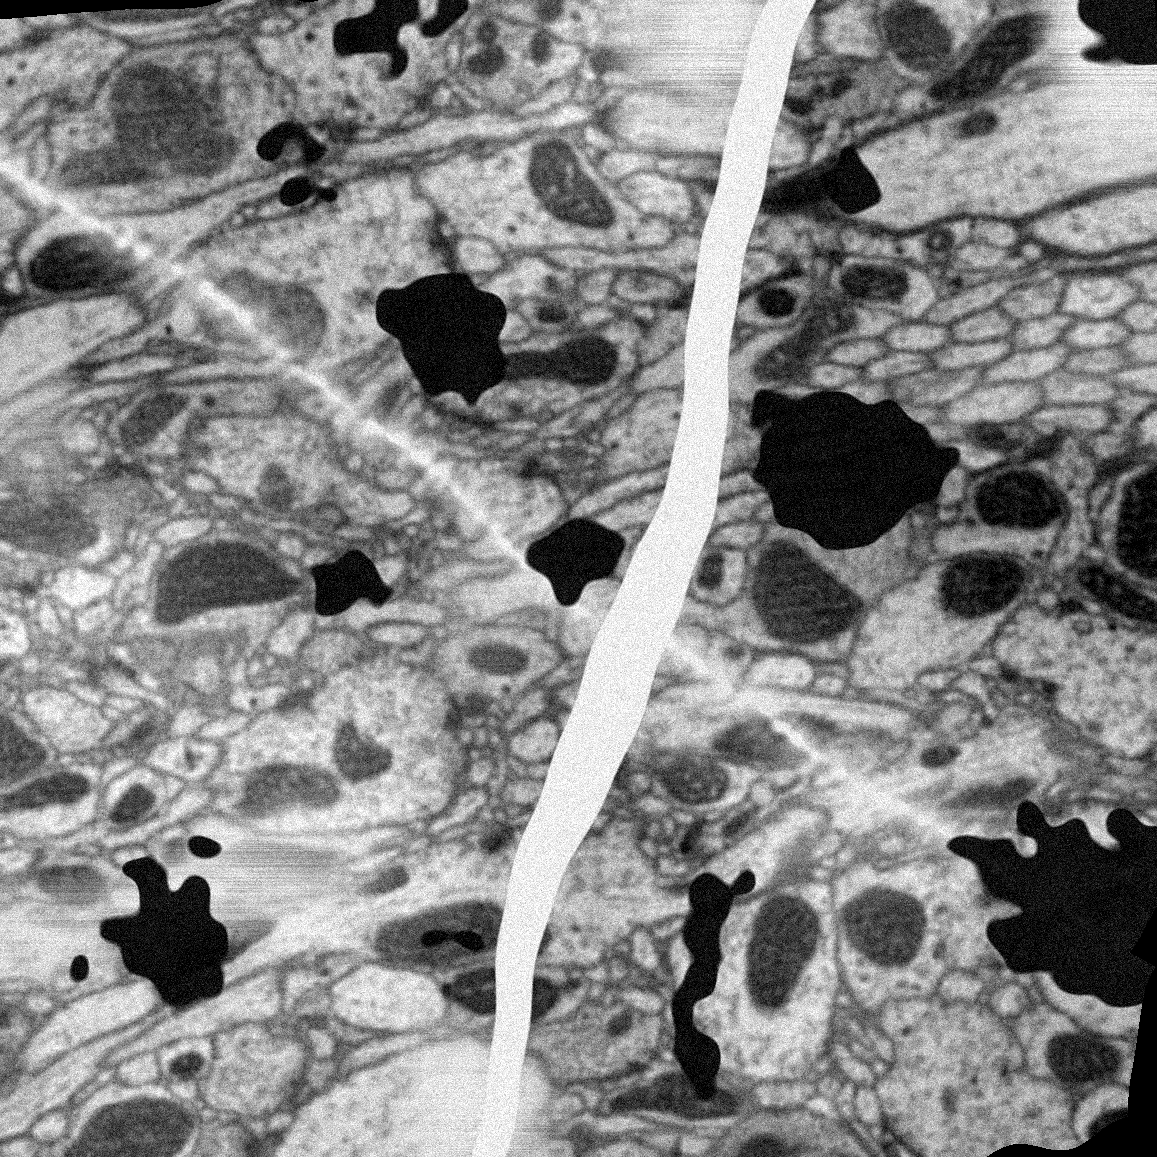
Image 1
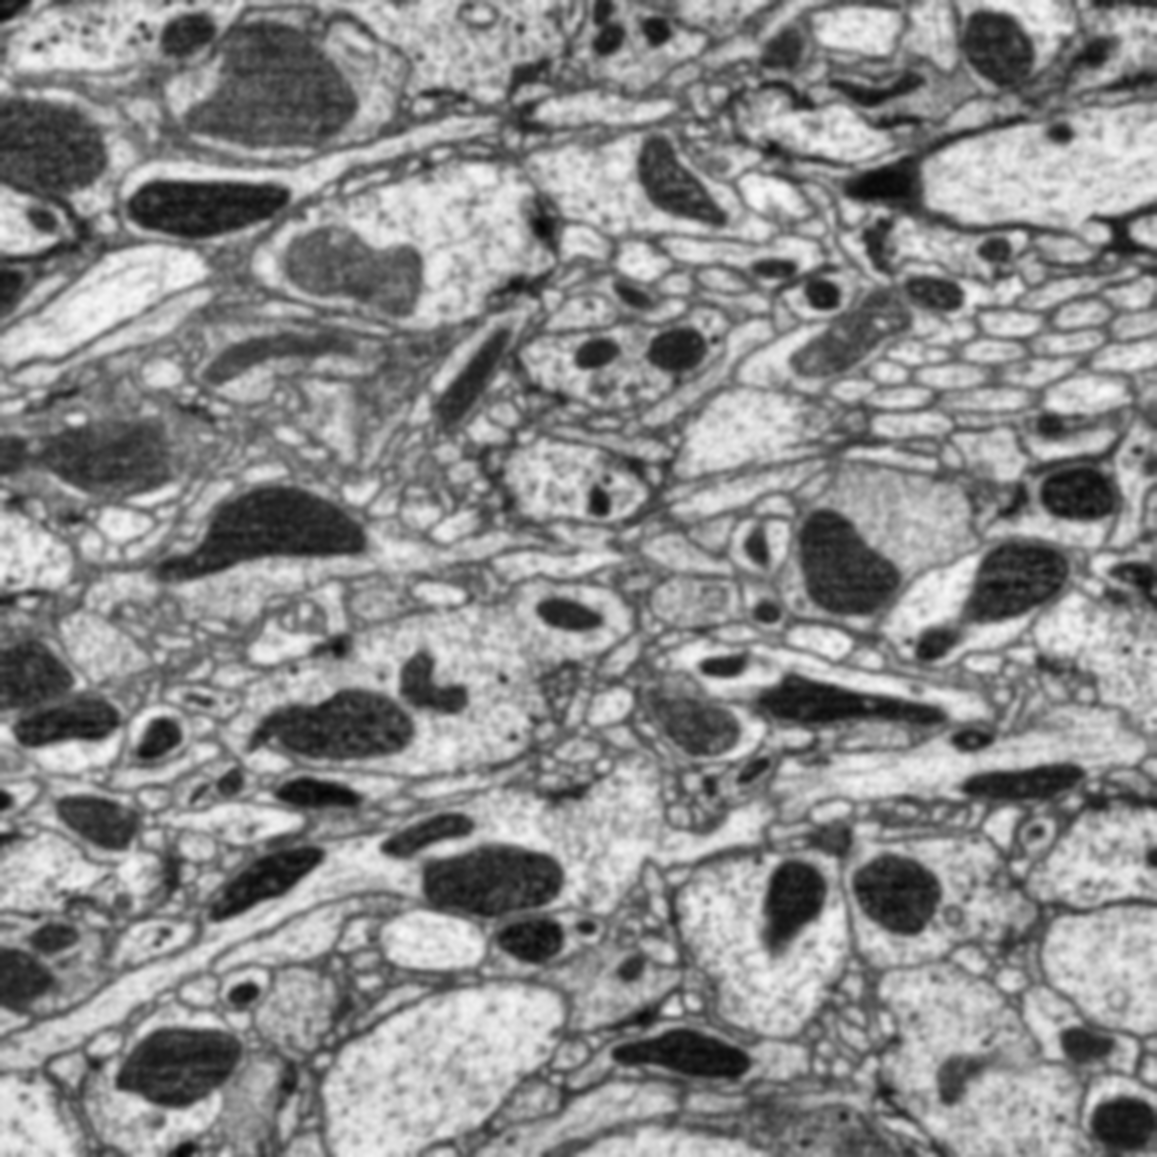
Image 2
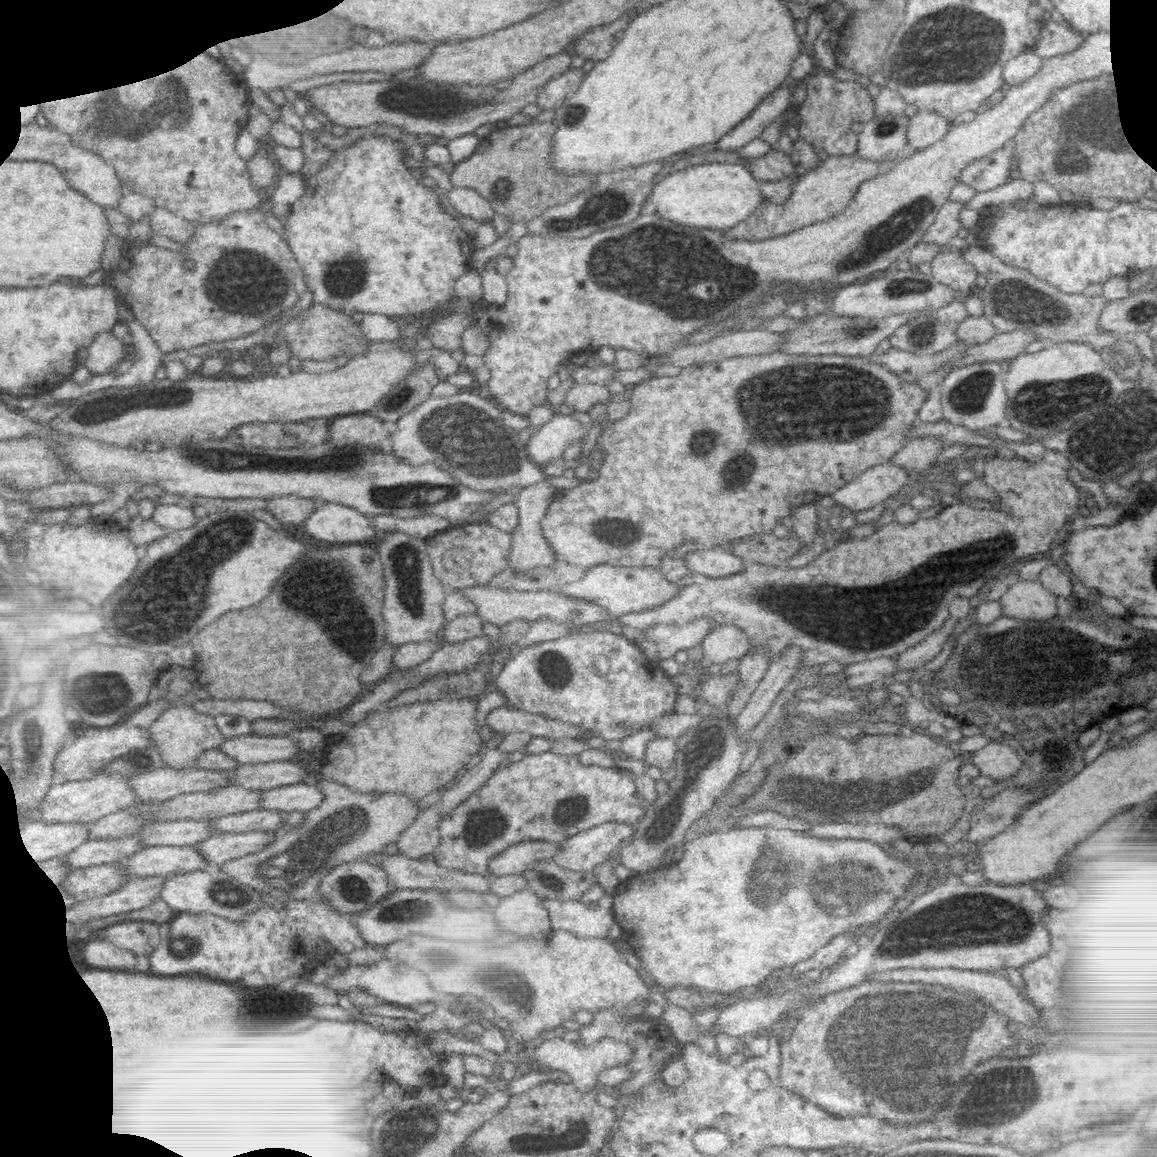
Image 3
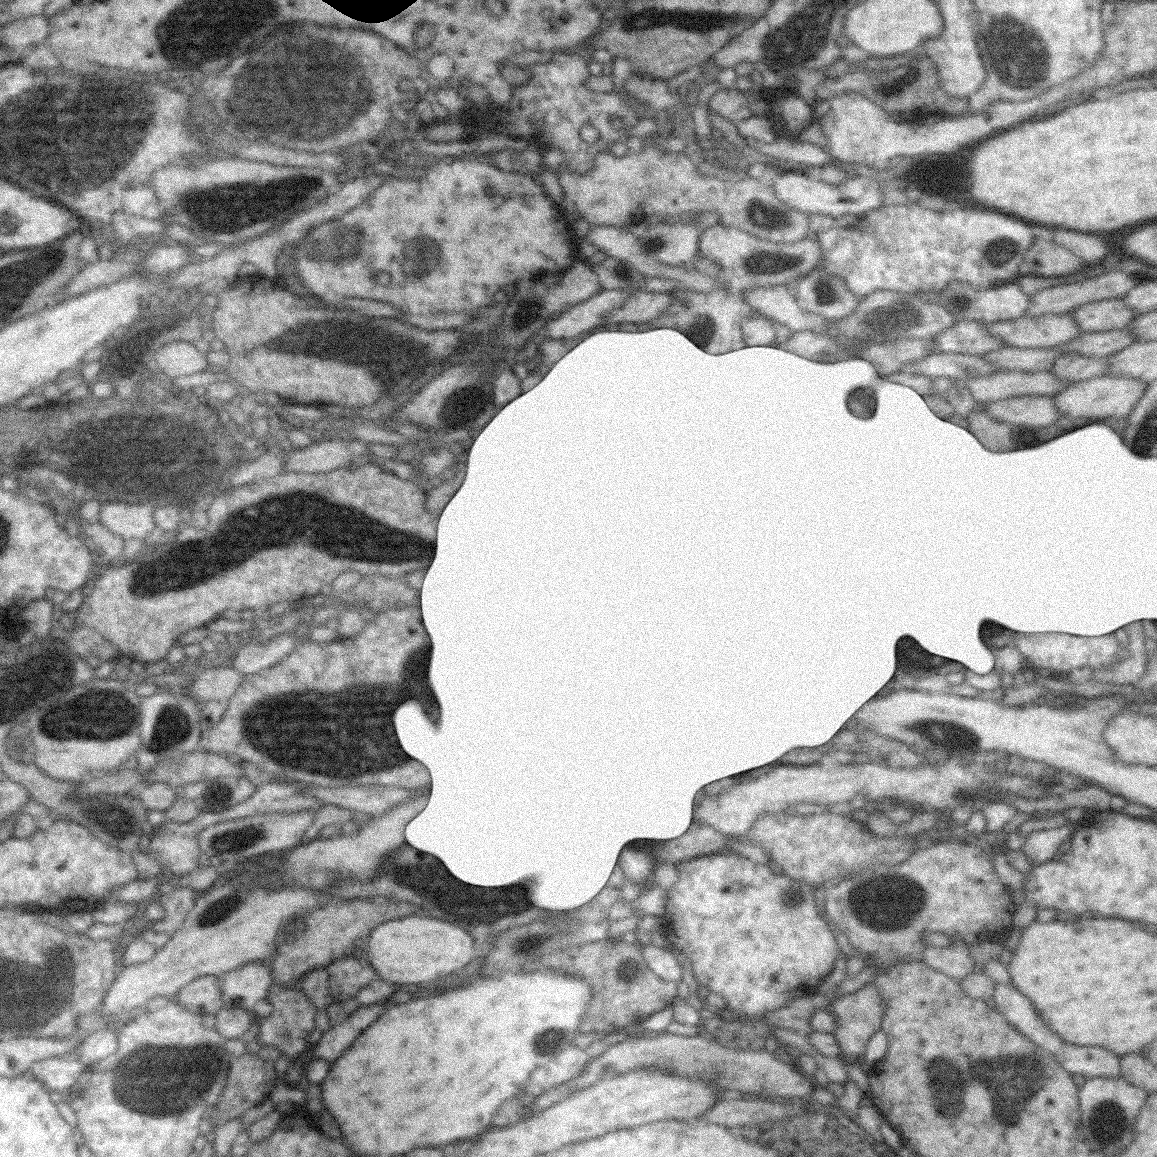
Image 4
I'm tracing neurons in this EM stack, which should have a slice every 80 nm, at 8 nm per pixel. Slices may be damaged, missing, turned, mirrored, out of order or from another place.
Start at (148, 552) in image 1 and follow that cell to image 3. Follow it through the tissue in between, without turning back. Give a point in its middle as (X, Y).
(915, 656)

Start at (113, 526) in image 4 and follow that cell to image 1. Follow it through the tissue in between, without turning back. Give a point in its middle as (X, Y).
(75, 587)

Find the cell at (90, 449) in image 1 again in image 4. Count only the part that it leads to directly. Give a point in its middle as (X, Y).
(178, 360)

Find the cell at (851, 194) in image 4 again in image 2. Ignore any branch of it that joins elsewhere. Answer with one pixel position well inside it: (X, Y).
(778, 198)

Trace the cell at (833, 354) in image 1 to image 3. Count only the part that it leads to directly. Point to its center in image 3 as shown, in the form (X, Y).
(218, 849)

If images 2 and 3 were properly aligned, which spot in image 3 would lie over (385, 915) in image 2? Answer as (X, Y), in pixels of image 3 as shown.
(755, 218)

